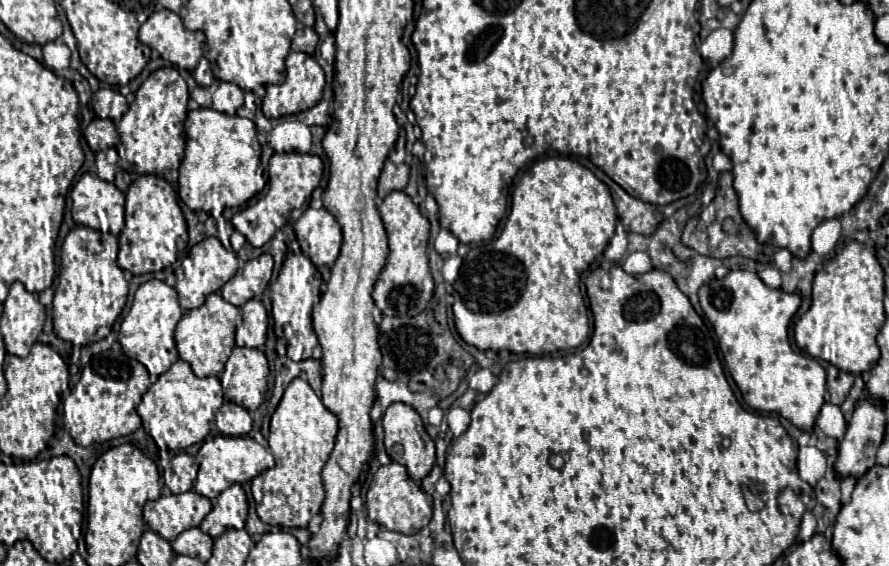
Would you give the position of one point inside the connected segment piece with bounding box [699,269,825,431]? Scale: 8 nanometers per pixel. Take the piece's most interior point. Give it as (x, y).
(750, 319)

